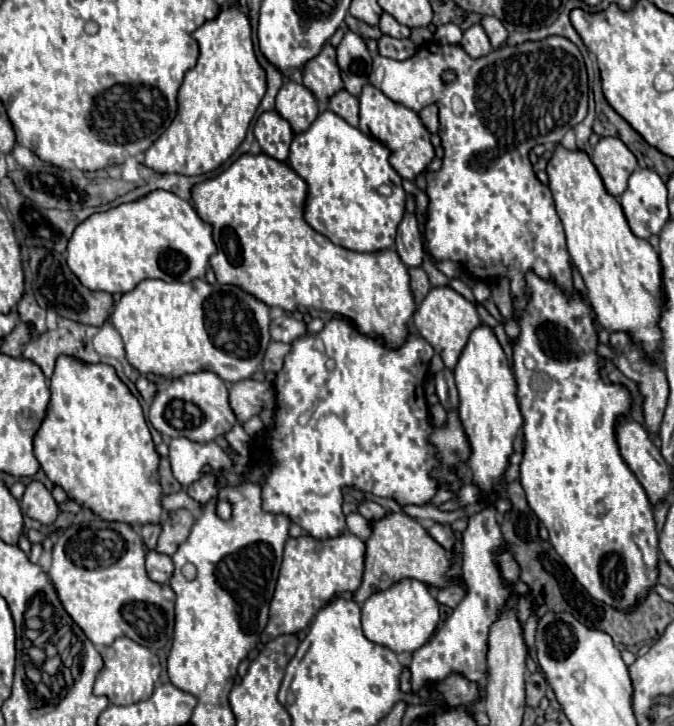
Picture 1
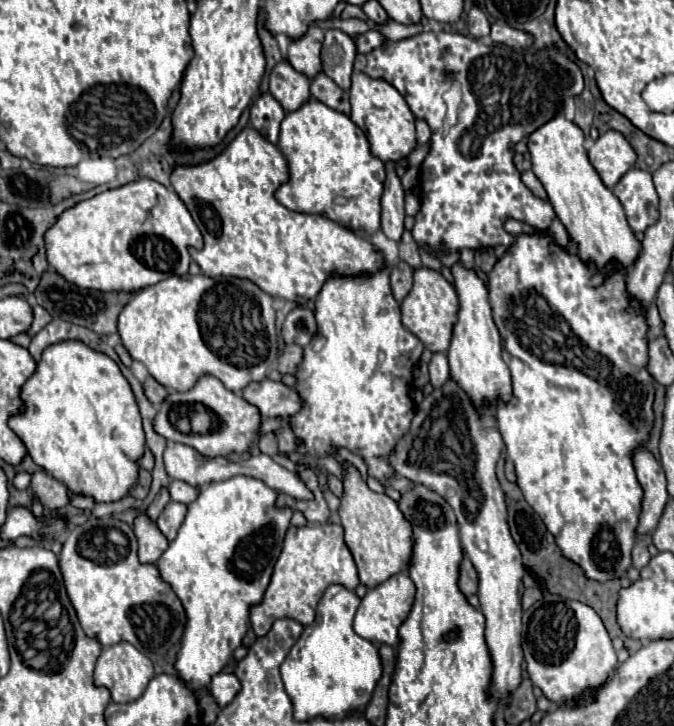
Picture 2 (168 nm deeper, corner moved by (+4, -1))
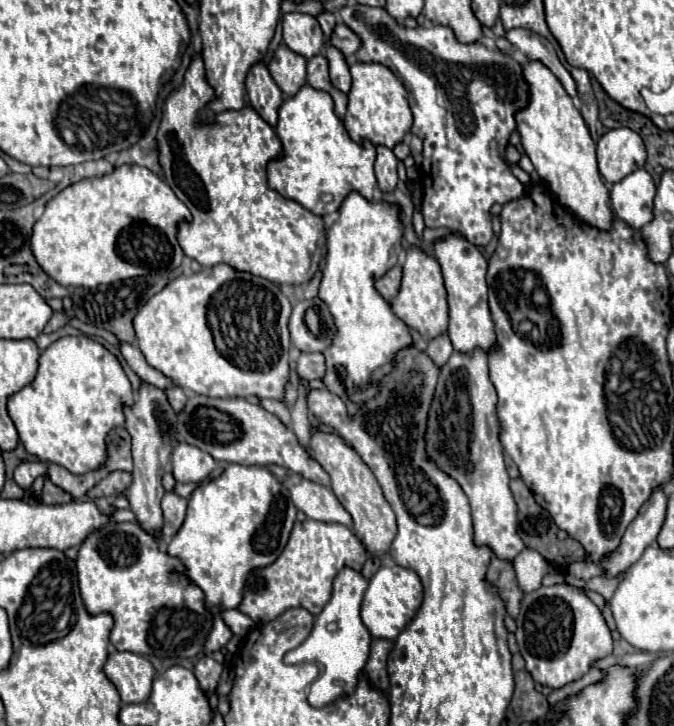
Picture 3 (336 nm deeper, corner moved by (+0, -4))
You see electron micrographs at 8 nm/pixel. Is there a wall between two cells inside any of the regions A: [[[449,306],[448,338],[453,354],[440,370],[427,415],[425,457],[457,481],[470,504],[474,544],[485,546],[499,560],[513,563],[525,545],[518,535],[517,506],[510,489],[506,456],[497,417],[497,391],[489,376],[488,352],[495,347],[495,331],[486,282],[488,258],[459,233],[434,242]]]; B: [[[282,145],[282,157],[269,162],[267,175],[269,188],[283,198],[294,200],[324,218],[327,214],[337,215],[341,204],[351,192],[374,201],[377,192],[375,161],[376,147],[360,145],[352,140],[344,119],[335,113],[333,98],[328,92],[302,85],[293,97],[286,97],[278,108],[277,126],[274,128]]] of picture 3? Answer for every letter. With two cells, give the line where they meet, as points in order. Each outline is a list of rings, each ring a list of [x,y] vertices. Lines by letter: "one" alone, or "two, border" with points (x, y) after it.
A: two, border (454, 351), (471, 352), (479, 348), (487, 353)
B: one

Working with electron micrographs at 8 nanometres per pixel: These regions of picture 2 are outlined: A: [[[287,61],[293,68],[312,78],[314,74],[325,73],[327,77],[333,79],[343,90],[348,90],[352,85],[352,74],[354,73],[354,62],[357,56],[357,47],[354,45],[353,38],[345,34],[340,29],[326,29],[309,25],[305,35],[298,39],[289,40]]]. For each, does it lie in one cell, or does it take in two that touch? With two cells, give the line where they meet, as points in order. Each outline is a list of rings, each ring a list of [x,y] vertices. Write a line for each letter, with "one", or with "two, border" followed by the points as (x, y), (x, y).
A: two, border (324, 31), (319, 54), (322, 71)

